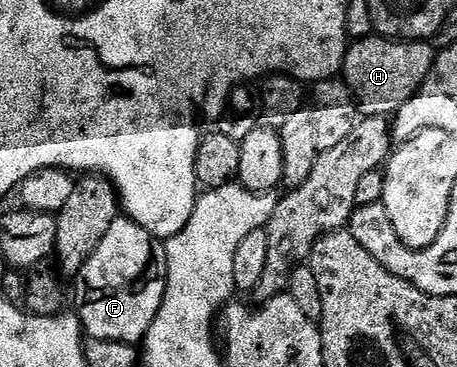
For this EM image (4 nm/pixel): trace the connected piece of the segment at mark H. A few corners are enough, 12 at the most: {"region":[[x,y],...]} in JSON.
{"region":[[423,39],[352,40],[341,73],[360,110],[398,114],[435,66]]}

